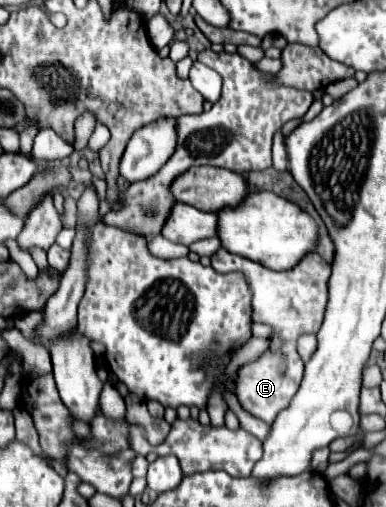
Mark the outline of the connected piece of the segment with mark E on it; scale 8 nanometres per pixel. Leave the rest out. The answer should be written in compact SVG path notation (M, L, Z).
M218 249L212 255L212 267L220 273L238 271L246 275L246 281L252 291L252 319L256 323L266 323L274 327L276 335L272 337L270 353L264 353L260 359L246 363L238 369L236 381L236 397L242 407L254 417L266 421L268 425L274 421L278 411L288 407L290 399L300 387L304 363L298 355L296 341L303 333L316 334L324 320L324 309L328 303L328 279L330 265L318 255L308 255L300 265L290 271L270 271L256 261L250 261L242 255L230 253L226 249Z

